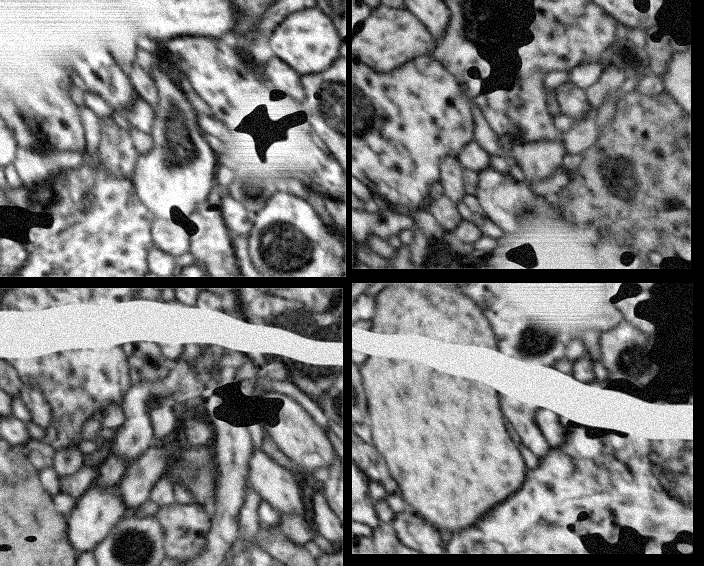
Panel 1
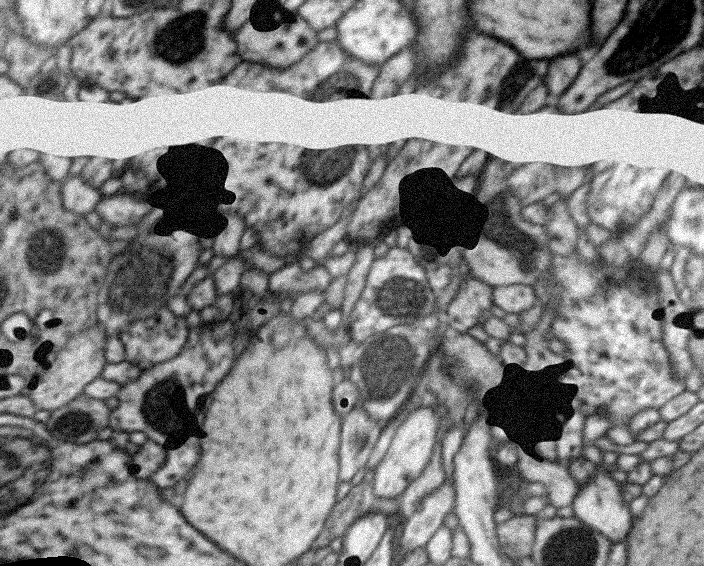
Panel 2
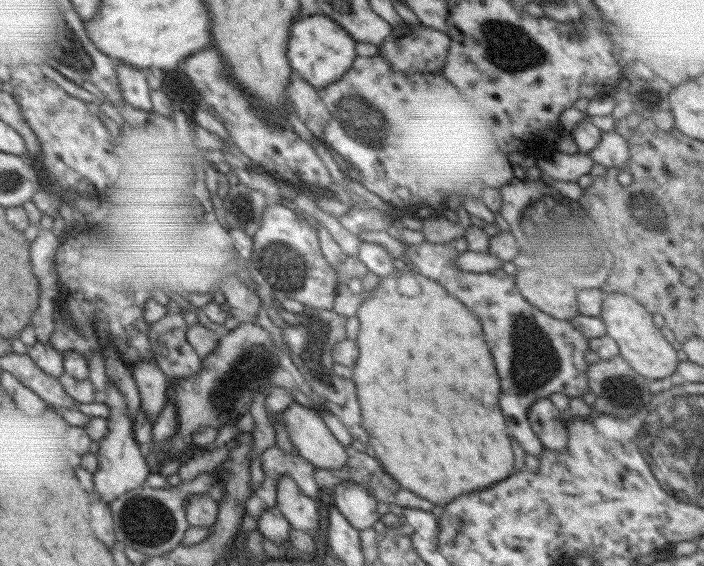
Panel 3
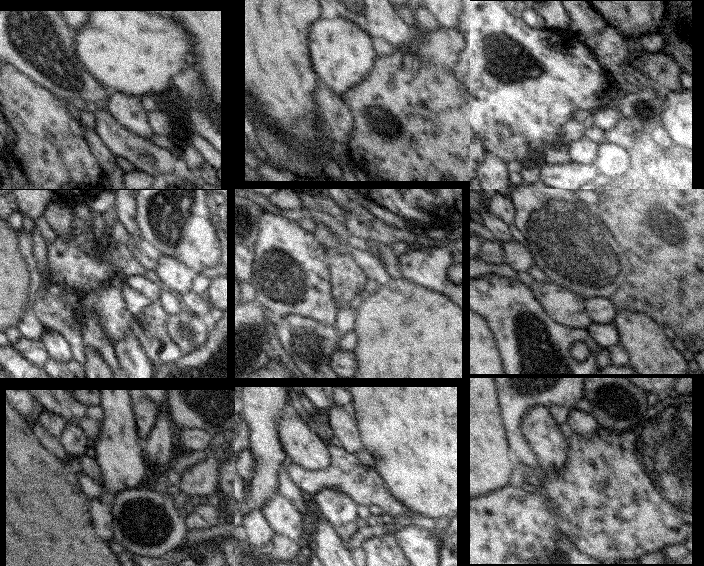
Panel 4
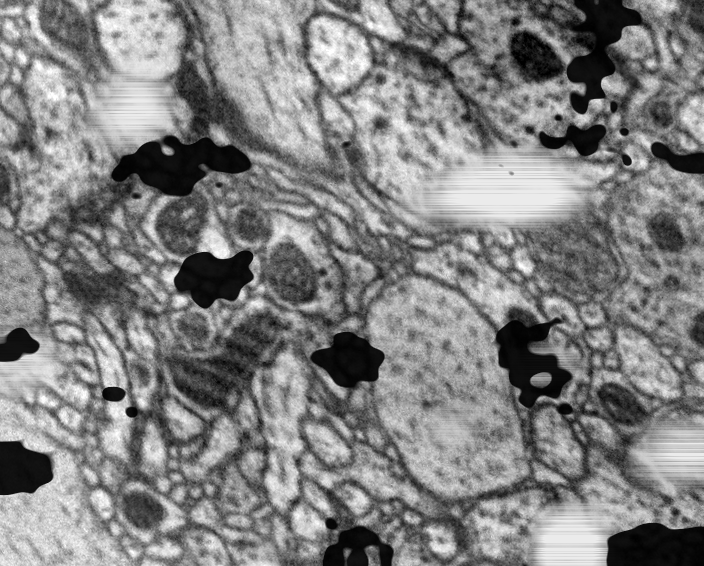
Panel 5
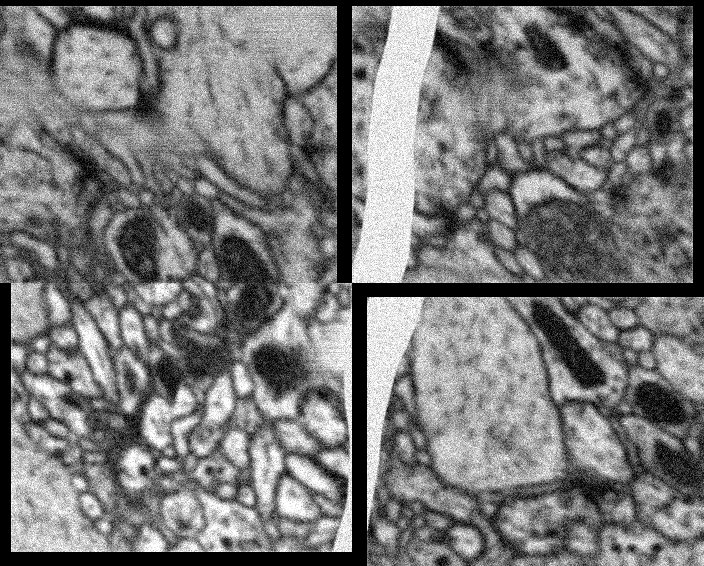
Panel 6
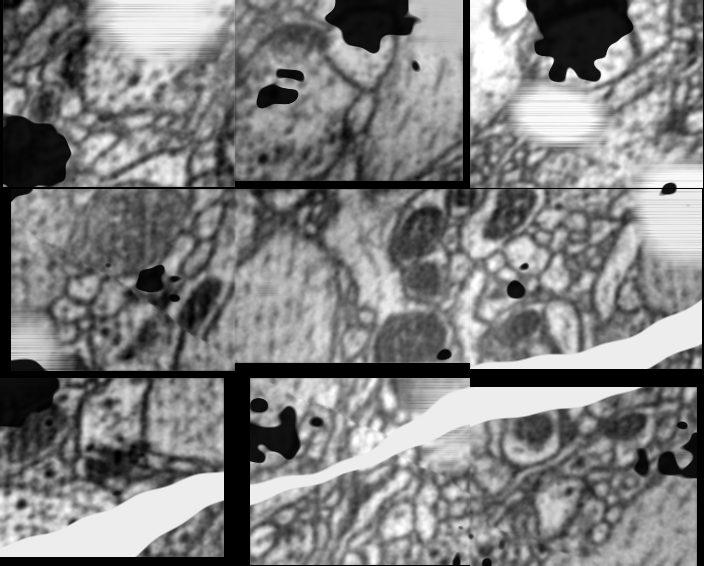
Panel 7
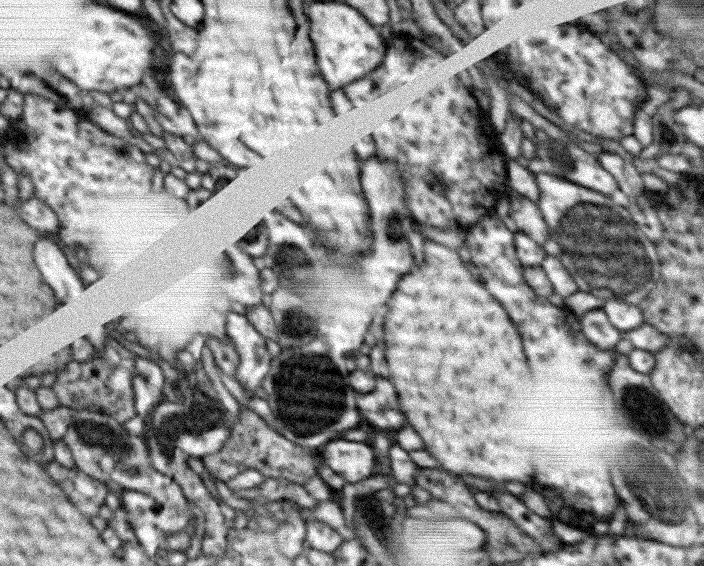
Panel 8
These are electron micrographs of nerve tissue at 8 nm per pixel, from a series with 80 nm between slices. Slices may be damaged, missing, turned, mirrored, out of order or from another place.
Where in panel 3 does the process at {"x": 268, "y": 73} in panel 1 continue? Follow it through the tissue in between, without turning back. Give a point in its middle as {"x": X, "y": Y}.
{"x": 306, "y": 100}

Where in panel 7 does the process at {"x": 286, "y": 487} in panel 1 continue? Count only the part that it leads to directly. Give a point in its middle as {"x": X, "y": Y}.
{"x": 397, "y": 522}

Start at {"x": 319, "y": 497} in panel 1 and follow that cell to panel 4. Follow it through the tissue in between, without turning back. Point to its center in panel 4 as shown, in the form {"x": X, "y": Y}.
{"x": 339, "y": 565}

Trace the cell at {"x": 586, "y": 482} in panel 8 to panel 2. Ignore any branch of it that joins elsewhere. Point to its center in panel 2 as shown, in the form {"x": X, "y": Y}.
{"x": 148, "y": 457}

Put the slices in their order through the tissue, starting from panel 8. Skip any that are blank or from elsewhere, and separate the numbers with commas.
8, 7, 6, 5, 4, 3, 2, 1

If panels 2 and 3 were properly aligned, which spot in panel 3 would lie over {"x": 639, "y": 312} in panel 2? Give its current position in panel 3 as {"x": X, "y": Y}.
{"x": 76, "y": 259}

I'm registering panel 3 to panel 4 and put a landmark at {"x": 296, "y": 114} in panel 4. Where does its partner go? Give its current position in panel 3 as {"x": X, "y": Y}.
{"x": 278, "y": 112}

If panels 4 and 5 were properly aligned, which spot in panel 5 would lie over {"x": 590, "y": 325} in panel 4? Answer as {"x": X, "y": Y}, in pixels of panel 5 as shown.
{"x": 582, "y": 329}

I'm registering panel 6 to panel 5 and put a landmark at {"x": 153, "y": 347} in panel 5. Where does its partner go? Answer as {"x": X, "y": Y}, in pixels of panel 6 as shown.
{"x": 144, "y": 358}

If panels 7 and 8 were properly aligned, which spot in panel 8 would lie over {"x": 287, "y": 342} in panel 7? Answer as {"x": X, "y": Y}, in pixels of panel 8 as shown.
{"x": 427, "y": 359}

